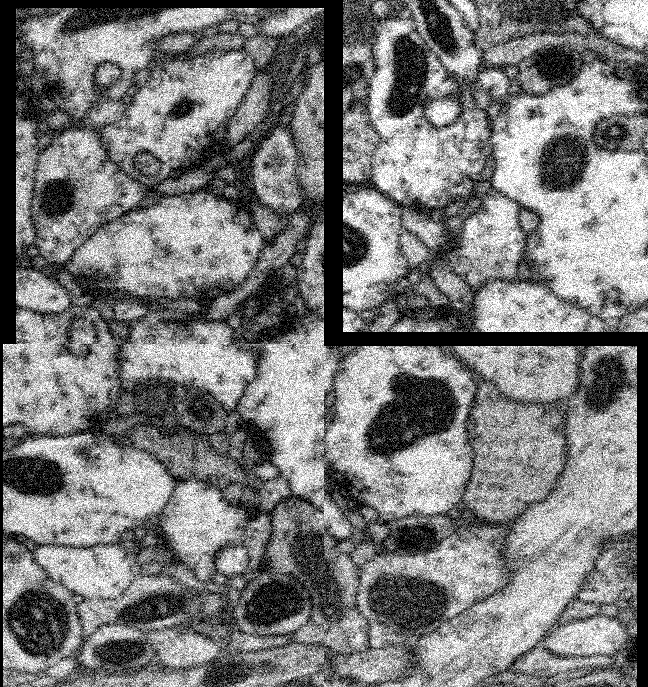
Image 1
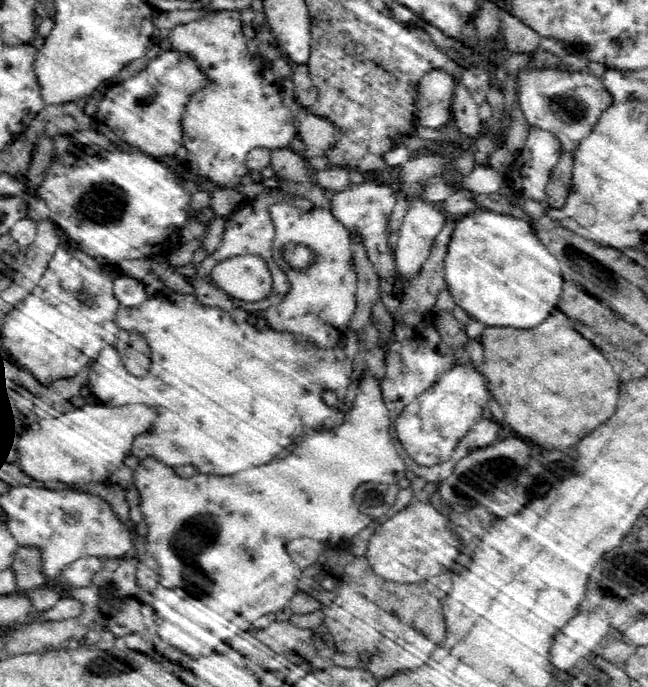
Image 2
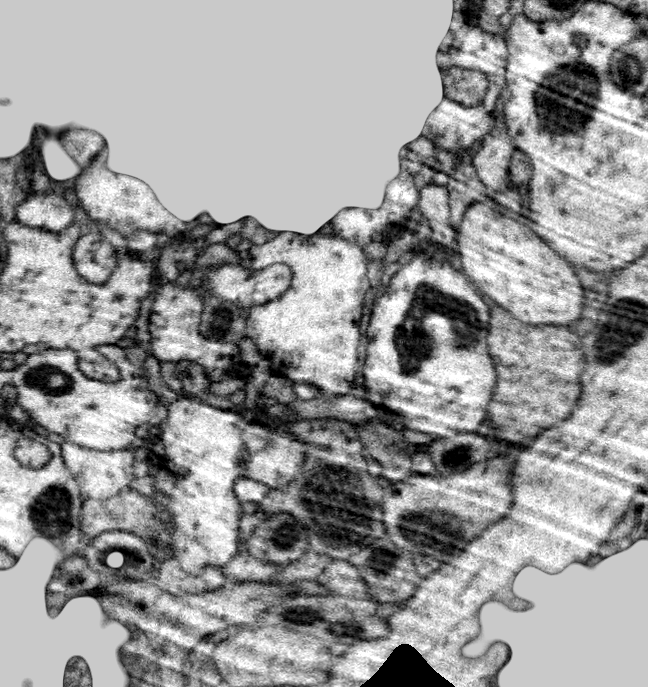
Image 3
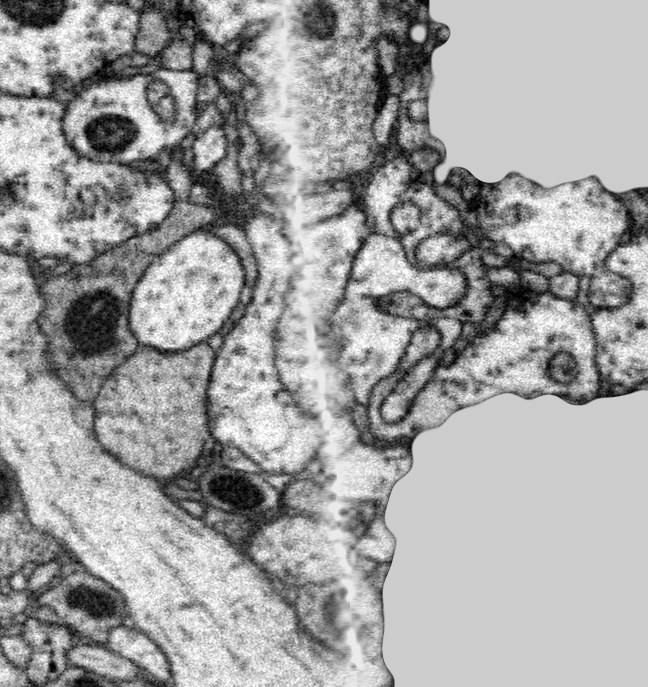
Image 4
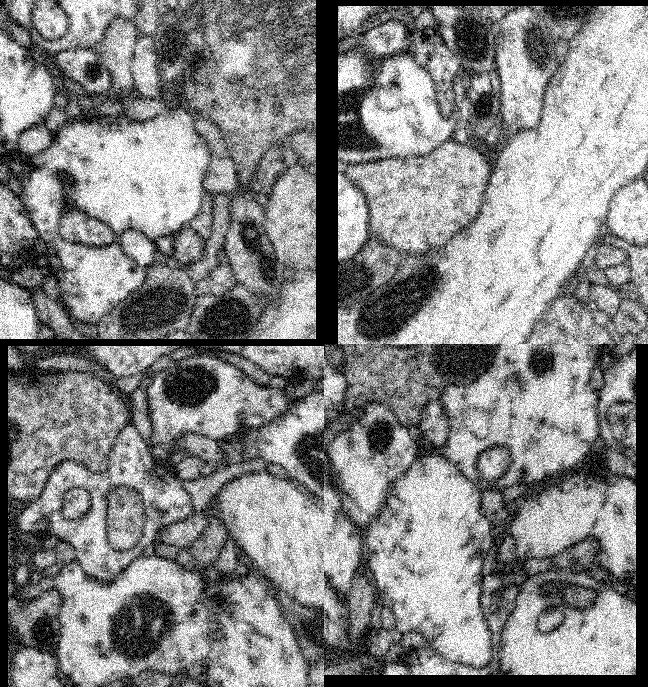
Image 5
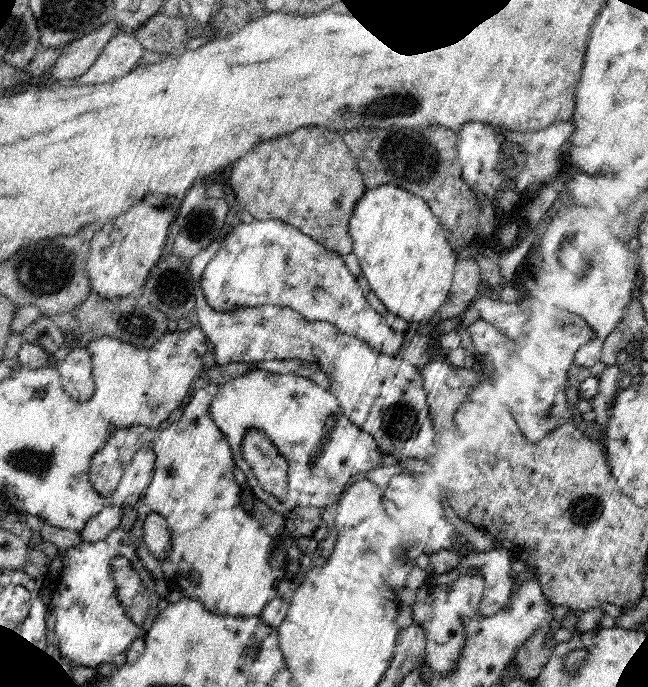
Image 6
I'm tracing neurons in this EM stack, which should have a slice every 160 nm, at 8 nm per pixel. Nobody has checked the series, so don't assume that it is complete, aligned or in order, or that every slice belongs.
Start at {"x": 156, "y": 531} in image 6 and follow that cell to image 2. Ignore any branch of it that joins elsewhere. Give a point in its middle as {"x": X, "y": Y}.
{"x": 84, "y": 446}

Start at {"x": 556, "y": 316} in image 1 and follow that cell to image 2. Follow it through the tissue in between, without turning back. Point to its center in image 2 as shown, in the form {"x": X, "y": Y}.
{"x": 499, "y": 271}

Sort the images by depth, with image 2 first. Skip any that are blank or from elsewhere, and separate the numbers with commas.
2, 4, 6, 5, 3, 1

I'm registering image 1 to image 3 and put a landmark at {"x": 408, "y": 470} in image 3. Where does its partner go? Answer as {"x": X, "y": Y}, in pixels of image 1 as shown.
{"x": 374, "y": 544}

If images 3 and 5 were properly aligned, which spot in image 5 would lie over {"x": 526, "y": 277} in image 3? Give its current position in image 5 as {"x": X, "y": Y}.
{"x": 310, "y": 564}

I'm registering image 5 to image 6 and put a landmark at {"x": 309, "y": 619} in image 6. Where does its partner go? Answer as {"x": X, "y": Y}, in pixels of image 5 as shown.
{"x": 460, "y": 516}

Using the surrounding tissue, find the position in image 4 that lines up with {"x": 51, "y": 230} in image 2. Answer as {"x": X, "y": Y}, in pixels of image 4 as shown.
{"x": 642, "y": 221}

